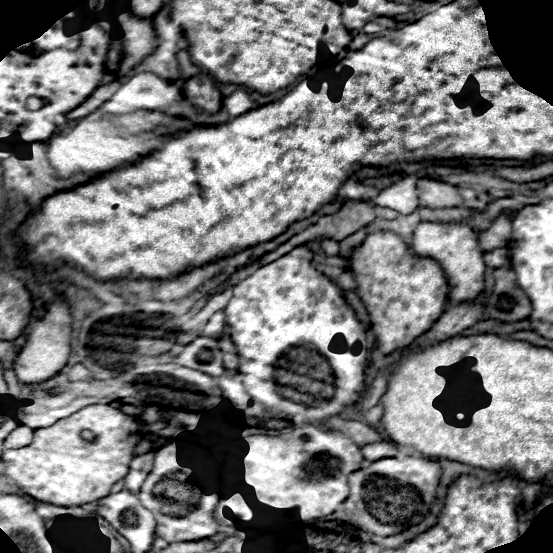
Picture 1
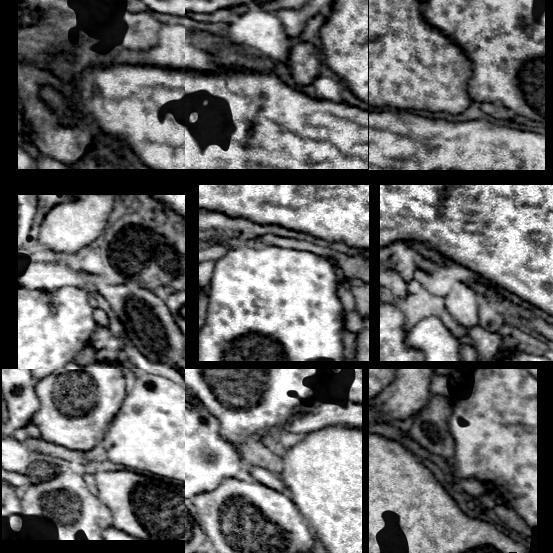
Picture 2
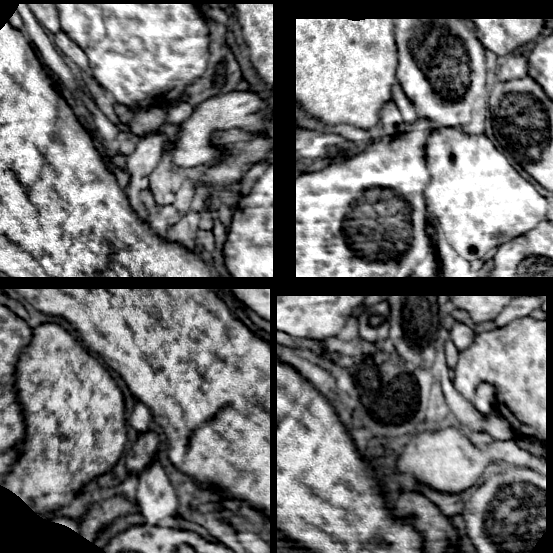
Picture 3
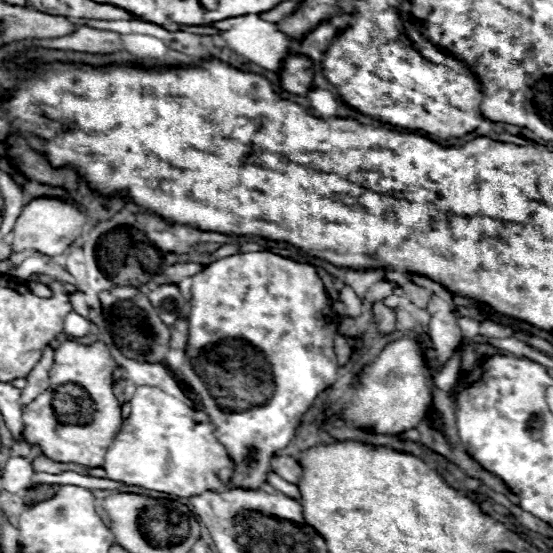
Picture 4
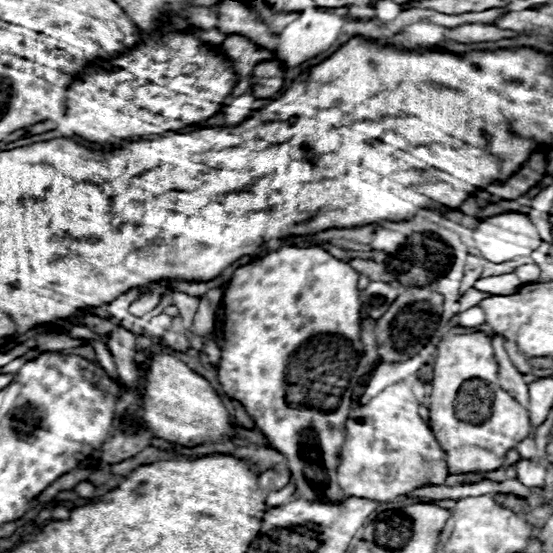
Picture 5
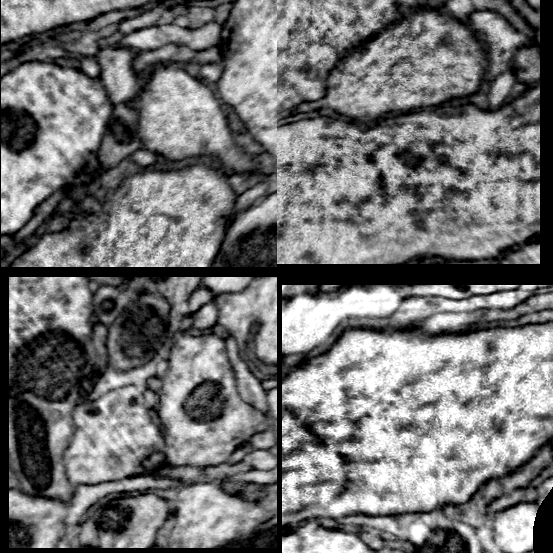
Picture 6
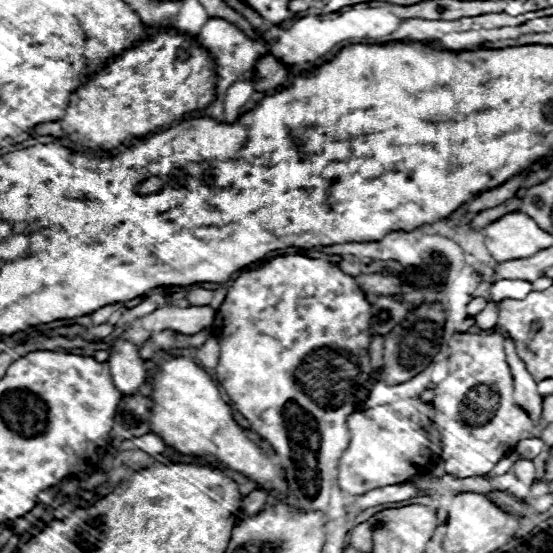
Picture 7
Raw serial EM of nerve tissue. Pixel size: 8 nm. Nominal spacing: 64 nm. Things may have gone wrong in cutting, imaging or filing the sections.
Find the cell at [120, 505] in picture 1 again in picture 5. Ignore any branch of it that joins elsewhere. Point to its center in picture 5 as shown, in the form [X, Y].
[540, 396]

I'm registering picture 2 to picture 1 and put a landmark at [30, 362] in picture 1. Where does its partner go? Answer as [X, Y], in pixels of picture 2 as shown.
[62, 218]

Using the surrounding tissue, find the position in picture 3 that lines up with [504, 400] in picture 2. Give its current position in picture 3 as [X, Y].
[130, 59]

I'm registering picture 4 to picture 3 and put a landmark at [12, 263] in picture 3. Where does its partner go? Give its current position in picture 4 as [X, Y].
[524, 158]

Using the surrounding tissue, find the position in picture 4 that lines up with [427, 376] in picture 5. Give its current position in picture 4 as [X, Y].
[119, 382]

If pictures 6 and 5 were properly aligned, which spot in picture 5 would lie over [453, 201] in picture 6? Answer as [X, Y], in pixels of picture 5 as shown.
[189, 223]

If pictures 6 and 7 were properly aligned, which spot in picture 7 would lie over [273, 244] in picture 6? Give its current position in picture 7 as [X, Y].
[281, 543]

